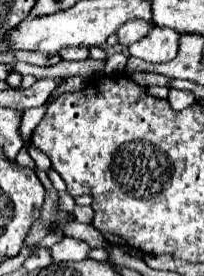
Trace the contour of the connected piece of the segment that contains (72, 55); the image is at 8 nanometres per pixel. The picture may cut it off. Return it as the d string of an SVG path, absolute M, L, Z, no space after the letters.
M64 47L58 51L62 61L82 61L88 59L88 49L84 47Z

